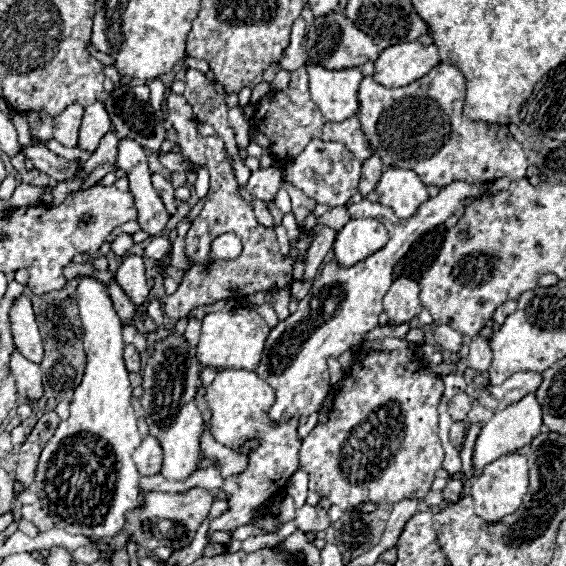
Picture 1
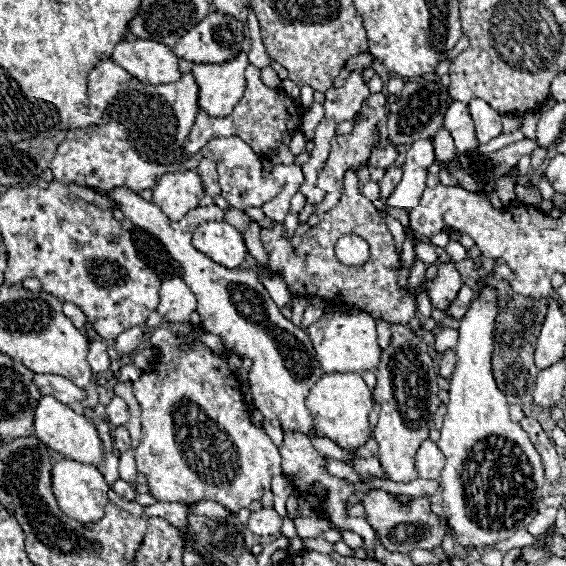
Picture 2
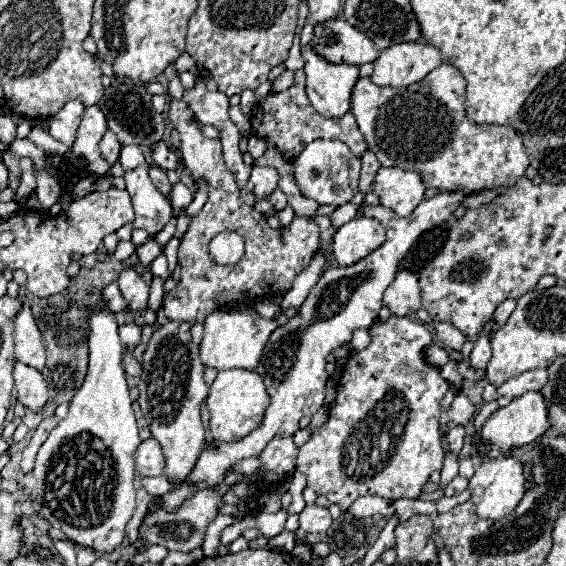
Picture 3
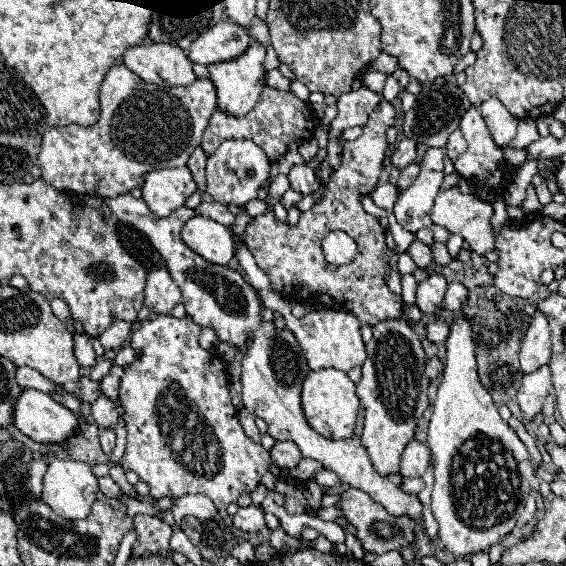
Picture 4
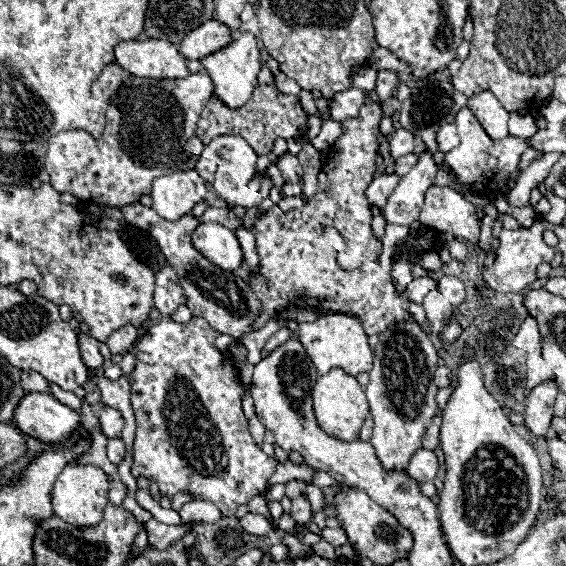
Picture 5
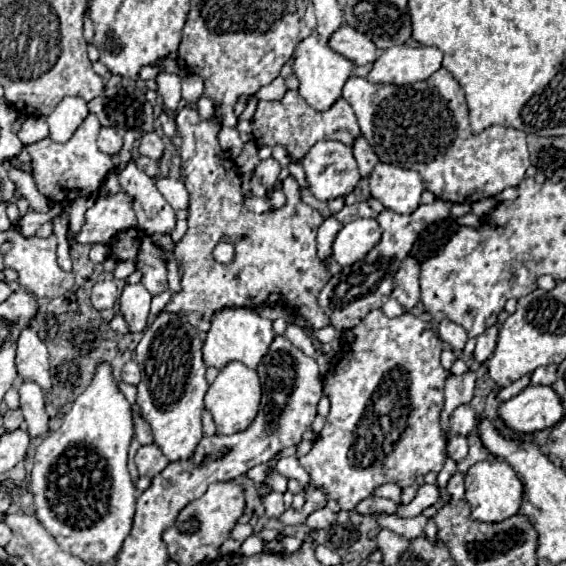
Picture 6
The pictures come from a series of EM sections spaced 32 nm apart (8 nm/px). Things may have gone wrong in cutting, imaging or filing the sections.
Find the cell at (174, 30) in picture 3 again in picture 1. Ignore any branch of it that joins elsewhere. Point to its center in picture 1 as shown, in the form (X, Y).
(143, 10)

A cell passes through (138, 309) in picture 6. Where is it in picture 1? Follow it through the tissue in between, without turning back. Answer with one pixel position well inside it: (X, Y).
(130, 277)

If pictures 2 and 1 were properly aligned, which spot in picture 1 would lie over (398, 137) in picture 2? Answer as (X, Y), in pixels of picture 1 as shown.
(154, 140)

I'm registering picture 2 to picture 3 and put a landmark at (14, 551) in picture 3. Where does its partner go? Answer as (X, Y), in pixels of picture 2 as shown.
(564, 554)

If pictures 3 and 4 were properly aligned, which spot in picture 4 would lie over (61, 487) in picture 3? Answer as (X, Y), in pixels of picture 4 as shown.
(504, 487)

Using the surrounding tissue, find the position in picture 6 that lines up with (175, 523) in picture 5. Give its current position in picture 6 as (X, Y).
(399, 518)

